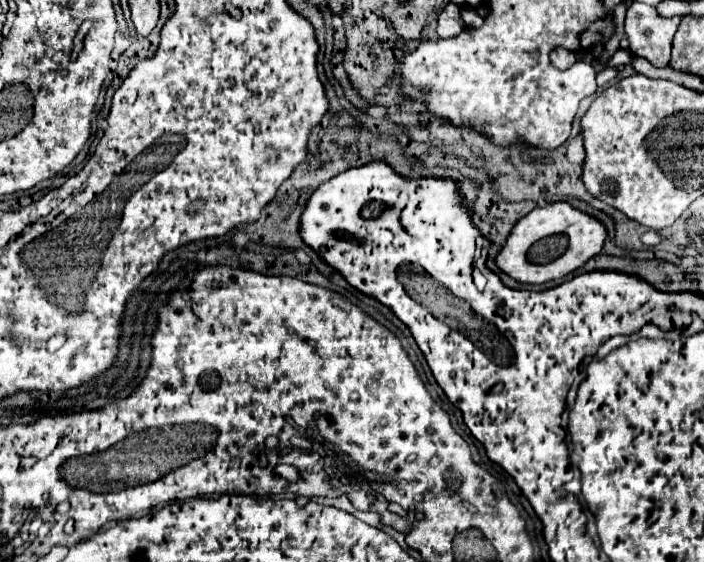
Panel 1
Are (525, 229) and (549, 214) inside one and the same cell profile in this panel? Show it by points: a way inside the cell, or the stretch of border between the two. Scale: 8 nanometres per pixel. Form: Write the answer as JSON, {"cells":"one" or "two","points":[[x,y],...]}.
{"cells":"one","points":[[542,228]]}

